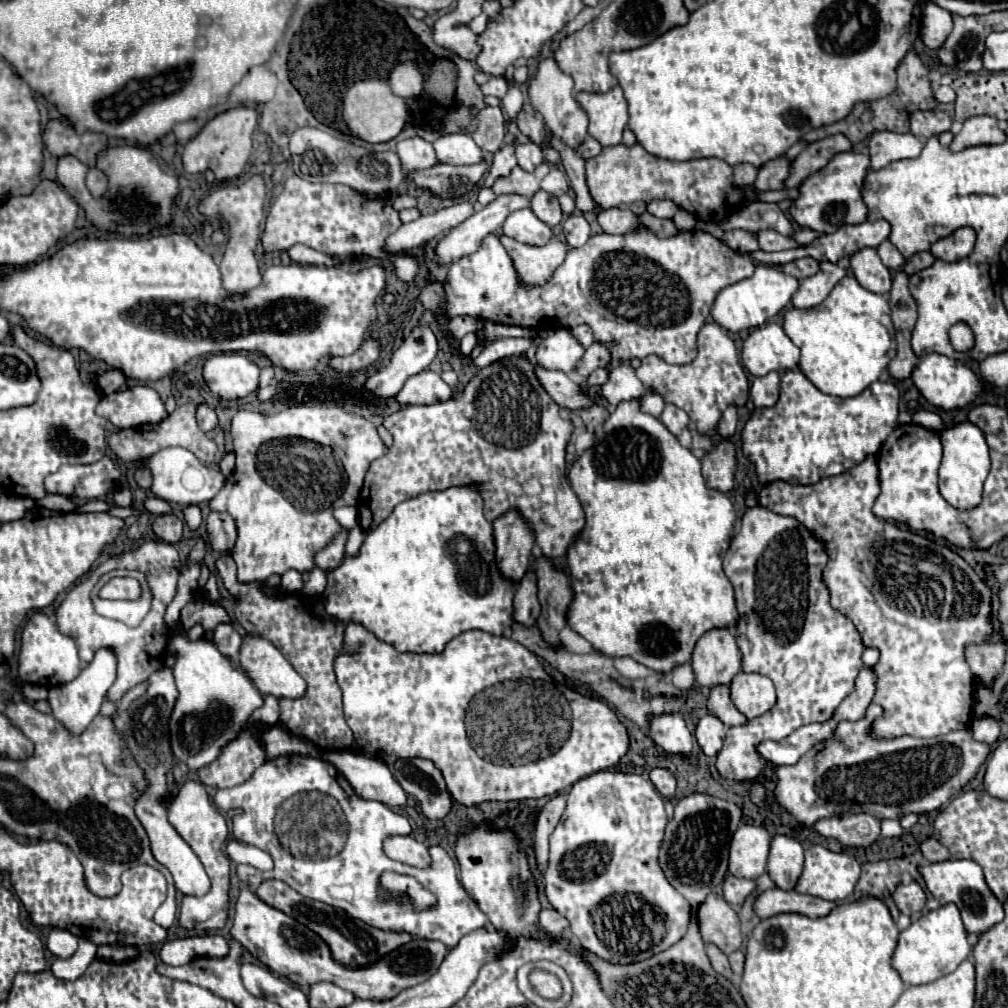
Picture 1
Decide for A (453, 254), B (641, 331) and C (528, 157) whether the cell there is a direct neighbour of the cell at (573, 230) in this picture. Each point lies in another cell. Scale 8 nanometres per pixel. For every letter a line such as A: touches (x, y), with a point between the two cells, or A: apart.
A: apart
B: touches (582, 244)
C: apart

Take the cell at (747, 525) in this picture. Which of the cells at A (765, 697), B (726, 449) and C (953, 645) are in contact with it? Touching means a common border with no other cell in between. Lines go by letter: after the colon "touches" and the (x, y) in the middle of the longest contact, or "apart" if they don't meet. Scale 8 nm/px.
A: touches (774, 689)
B: apart
C: touches (823, 569)

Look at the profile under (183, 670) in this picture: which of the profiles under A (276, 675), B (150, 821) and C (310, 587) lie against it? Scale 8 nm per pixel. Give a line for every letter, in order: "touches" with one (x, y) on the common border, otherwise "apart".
A: touches (248, 677)
B: touches (176, 689)
C: apart

